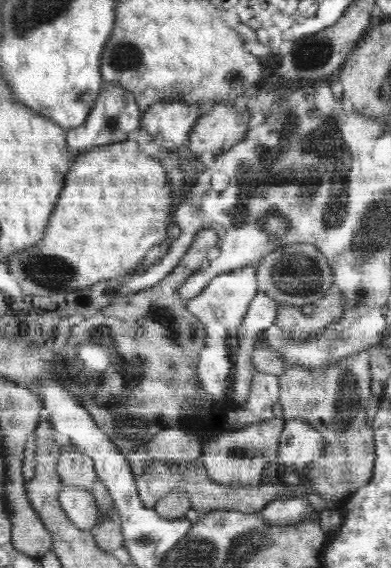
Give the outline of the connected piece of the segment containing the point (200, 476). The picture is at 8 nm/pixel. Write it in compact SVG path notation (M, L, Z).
M199 458L192 459L186 464L178 465L166 464L166 462L154 462L150 466L150 470L145 470L136 481L137 490L139 491L139 497L141 502L146 507L154 508L155 505L163 496L168 496L174 488L184 488L185 493L190 499L192 509L202 515L205 515L210 511L242 511L243 513L260 513L262 508L265 508L266 504L272 502L272 500L285 497L304 497L304 488L298 490L298 488L291 488L288 485L283 484L263 484L261 483L254 488L234 488L229 485L224 486L214 482L206 474L206 470L203 468L202 462Z

